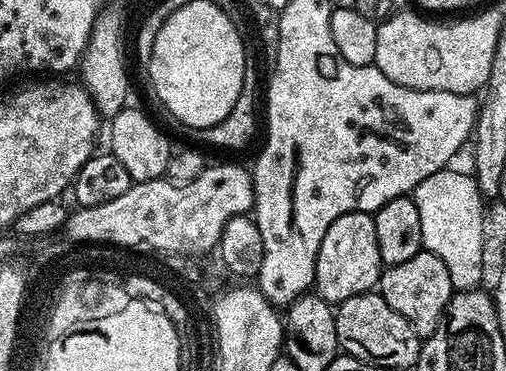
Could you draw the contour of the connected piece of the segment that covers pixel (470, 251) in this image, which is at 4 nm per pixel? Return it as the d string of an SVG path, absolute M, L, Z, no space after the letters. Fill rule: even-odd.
M447 168L433 173L412 191L420 212L423 249L440 257L455 291L474 290L482 278L483 216L486 209L478 182L471 173Z

